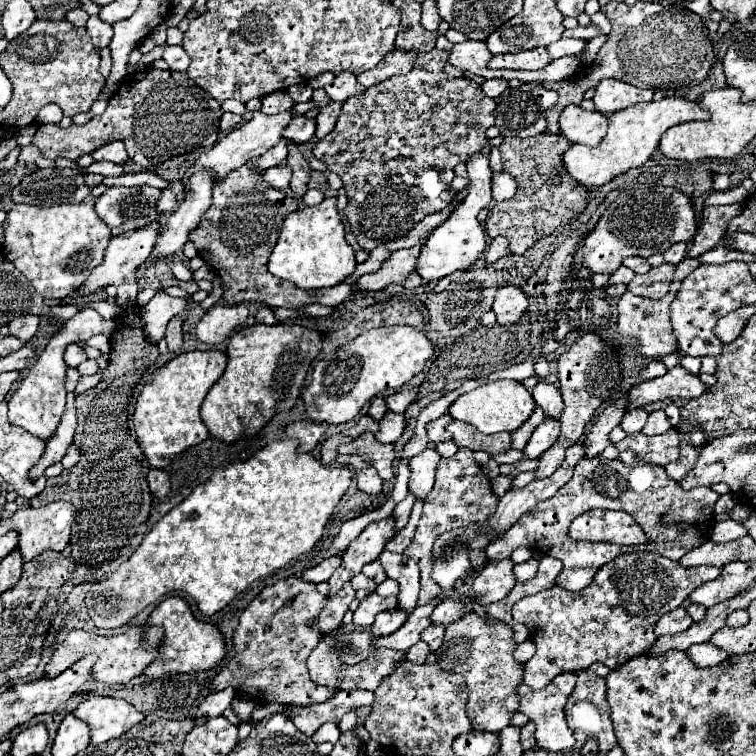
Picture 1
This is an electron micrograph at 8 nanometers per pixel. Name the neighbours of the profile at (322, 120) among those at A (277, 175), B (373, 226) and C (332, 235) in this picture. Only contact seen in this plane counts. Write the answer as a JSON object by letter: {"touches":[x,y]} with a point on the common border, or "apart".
{"A":"apart","B":{"touches":[333,126]},"C":"apart"}

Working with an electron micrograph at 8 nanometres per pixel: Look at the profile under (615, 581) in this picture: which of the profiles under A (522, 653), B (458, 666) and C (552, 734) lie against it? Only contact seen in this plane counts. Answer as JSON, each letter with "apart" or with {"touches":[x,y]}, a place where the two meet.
{"A":{"touches":[536,649]},"B":{"touches":[523,672]},"C":{"touches":[549,682]}}

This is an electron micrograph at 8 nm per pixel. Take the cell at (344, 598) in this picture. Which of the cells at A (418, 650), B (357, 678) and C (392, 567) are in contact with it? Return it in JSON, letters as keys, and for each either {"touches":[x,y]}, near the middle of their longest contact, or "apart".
{"A":"apart","B":"apart","C":"apart"}

